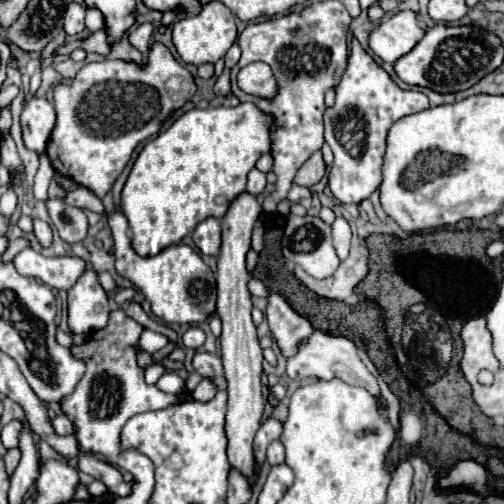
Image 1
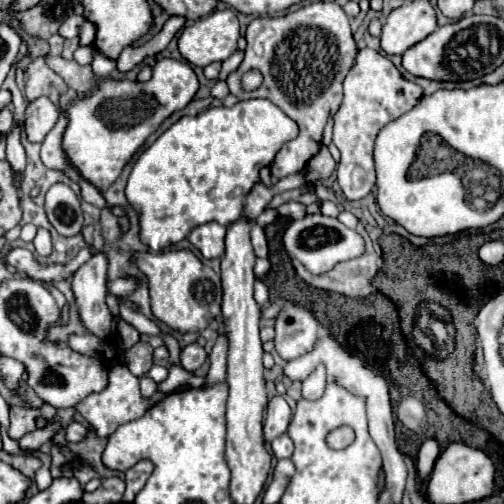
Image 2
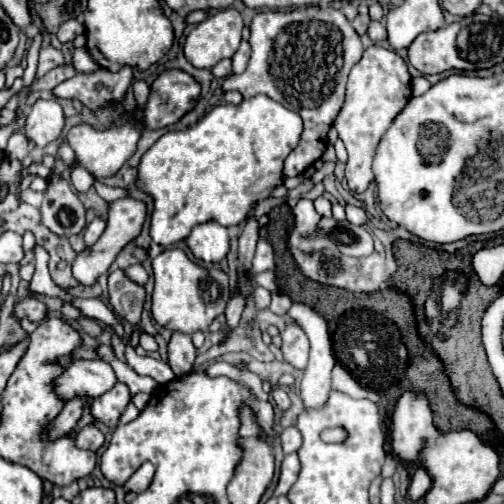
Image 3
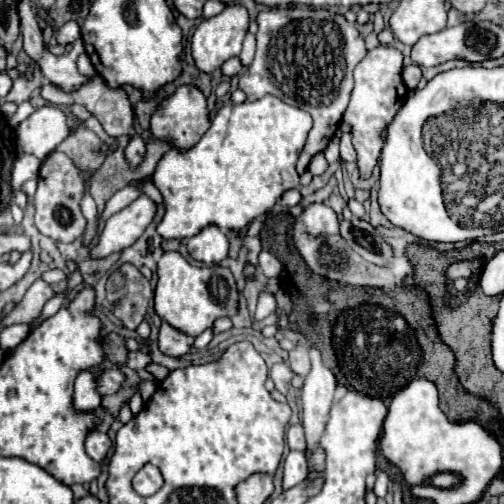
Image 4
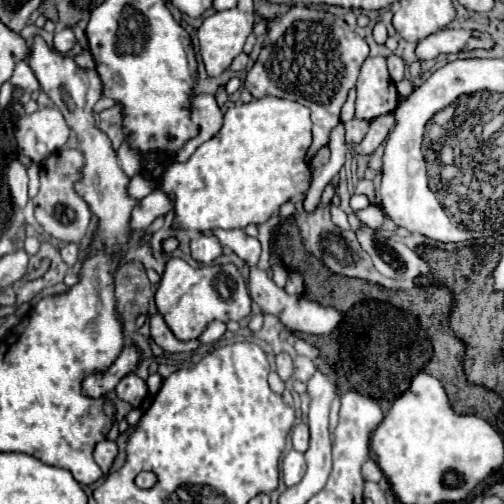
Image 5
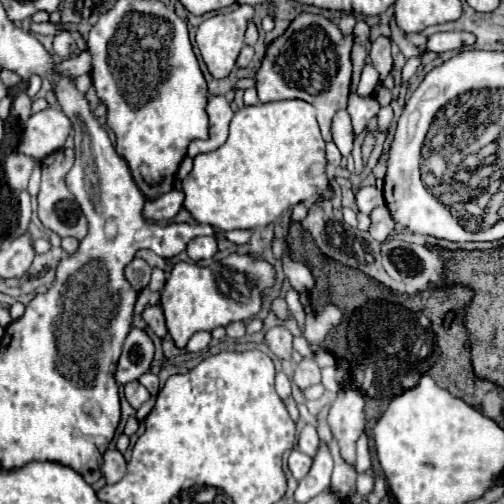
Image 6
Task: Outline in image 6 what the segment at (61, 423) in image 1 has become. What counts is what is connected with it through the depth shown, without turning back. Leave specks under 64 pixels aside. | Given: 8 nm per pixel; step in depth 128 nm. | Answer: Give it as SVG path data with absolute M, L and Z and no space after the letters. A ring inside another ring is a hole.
M108 448L102 454L102 474L108 484L116 484L126 474L126 460L116 448Z

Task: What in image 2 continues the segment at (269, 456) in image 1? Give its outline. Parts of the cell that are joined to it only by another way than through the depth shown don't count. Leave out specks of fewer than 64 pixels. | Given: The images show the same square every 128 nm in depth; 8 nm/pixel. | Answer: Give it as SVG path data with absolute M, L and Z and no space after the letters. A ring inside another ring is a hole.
M282 434L276 440L272 440L270 448L272 448L272 454L276 458L290 458L292 452L294 452L294 444L292 444L292 440L290 440L288 434Z

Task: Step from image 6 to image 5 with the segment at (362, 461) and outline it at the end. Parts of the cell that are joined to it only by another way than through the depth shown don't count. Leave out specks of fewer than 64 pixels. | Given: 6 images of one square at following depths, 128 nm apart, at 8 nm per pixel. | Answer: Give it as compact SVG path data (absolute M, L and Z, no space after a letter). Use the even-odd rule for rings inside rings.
M372 460L370 462L366 462L364 466L362 466L362 474L364 474L364 478L366 480L372 480L372 482L380 482L382 480L382 470L378 468L378 464L374 464Z

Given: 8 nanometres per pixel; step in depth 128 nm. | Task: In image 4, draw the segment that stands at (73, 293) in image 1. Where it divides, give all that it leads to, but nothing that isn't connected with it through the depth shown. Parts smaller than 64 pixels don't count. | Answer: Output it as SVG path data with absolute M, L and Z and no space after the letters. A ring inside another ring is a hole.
M140 194L130 206L106 220L106 226L98 234L96 244L90 246L88 256L98 260L132 246L144 234L144 228L152 222L154 214L156 204L148 196Z

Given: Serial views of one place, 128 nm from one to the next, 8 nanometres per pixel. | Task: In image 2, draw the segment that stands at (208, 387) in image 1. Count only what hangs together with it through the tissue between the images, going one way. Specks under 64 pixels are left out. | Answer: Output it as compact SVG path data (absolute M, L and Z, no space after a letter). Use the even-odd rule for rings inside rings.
M220 334L216 340L216 346L210 354L210 370L206 374L204 388L226 380L226 352L228 352L228 340L224 334Z

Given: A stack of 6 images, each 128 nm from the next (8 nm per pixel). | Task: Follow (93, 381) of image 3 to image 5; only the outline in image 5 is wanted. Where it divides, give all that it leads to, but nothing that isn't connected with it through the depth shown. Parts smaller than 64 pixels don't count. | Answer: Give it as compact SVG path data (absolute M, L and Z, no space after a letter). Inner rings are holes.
M126 374L114 388L116 396L122 398L124 402L130 402L132 406L140 406L140 402L148 396L146 382L138 378L136 374Z

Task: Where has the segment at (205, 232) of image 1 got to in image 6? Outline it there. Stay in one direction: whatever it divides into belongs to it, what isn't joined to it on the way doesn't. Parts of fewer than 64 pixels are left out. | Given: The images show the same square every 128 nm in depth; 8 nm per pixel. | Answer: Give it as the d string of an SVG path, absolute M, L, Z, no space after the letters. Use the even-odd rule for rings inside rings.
M200 236L200 238L194 238L188 248L186 248L188 256L198 262L198 260L208 260L212 258L216 252L218 252L218 244L216 244L216 238L212 236Z

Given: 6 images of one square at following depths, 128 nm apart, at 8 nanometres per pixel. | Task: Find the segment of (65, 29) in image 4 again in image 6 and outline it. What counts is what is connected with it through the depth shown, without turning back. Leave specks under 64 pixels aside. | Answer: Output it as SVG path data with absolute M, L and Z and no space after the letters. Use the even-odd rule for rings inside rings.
M68 30L60 32L58 36L54 36L54 52L56 52L60 58L68 58L74 50L76 50L76 44L74 44L74 38L70 36Z

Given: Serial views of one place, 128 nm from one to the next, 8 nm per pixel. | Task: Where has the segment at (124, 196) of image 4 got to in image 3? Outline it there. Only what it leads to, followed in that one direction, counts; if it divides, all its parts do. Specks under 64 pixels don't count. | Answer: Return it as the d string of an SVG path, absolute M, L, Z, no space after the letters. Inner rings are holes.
M96 218L92 224L88 224L88 228L86 228L86 232L84 232L86 248L90 248L90 246L100 238L100 234L104 232L104 228L106 228L106 222L100 220L100 218Z

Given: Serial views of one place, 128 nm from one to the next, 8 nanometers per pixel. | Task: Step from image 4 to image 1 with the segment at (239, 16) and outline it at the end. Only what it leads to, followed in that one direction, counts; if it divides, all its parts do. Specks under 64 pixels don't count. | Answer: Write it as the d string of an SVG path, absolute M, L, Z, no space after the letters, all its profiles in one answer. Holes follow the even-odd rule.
M210 2L200 10L200 14L180 18L172 24L172 42L176 46L178 56L182 58L182 62L194 64L194 66L206 64L206 62L214 64L218 58L222 58L228 52L236 36L238 32L234 24L234 14L220 2Z

